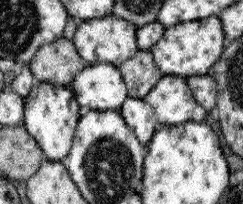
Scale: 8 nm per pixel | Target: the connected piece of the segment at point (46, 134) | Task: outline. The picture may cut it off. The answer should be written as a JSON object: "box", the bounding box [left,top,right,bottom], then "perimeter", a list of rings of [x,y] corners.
{"box":[22,83,83,162],"perimeter":[[[40,83],[32,87],[25,98],[24,118],[22,124],[48,161],[61,162],[70,152],[75,130],[83,111],[70,86]]]}

